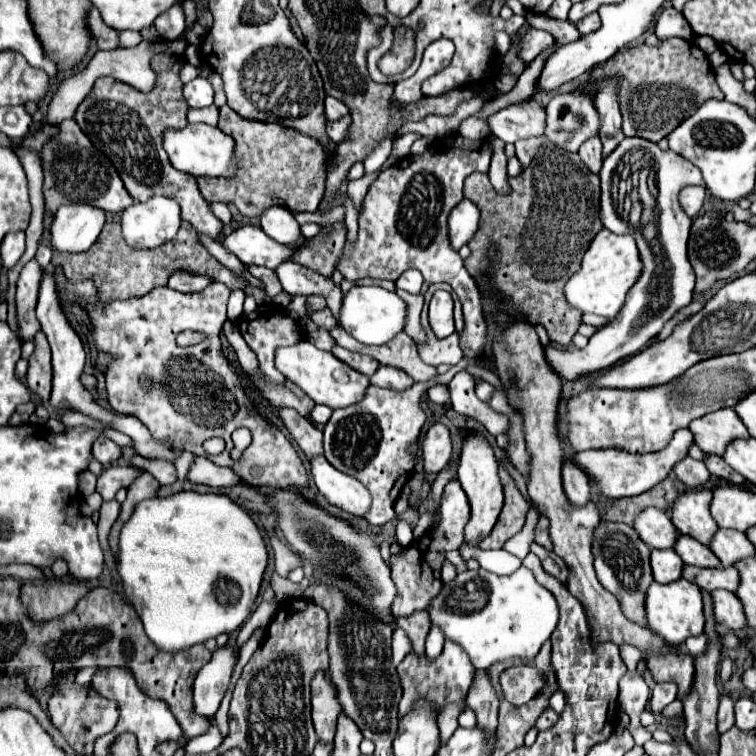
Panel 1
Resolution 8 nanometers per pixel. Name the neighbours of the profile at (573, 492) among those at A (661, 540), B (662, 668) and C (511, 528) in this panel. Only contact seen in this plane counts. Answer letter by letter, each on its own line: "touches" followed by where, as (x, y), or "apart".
A: apart
B: touches (566, 495)
C: apart

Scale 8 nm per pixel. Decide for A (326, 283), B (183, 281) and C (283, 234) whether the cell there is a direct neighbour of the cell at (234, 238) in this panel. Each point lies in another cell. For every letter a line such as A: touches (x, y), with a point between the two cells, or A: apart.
A: touches (281, 262)
B: apart
C: touches (273, 238)

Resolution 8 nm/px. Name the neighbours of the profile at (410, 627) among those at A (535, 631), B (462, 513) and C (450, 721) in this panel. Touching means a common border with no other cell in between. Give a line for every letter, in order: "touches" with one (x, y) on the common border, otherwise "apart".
A: touches (429, 618)
B: touches (410, 614)
C: apart

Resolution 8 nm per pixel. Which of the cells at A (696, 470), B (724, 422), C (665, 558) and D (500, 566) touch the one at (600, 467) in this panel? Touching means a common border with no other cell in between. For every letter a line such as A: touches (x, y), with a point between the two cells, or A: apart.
A: touches (676, 463)
B: touches (691, 433)
C: apart
D: apart

